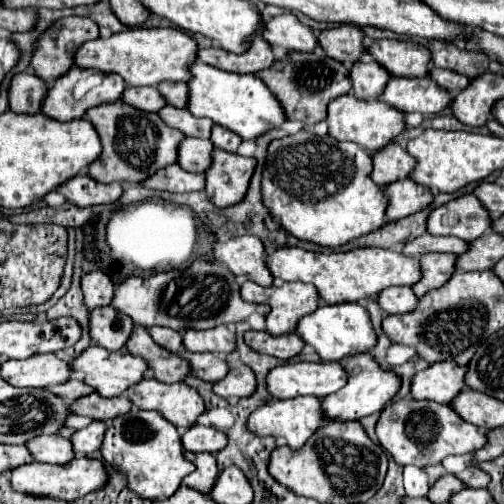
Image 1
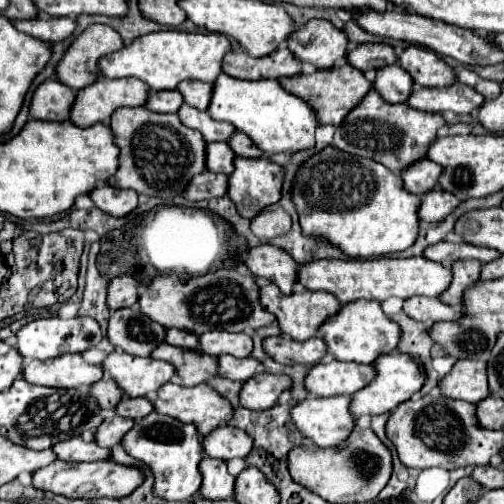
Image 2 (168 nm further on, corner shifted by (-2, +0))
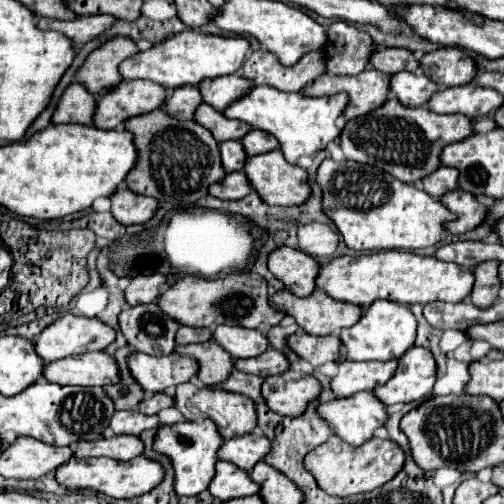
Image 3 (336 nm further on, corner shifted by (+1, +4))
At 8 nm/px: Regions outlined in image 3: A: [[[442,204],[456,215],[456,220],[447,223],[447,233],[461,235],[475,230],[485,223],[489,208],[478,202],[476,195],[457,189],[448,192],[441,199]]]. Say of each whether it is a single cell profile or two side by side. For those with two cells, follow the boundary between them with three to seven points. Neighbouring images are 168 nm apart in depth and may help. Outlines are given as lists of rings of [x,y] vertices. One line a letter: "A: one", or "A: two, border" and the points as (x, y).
A: one

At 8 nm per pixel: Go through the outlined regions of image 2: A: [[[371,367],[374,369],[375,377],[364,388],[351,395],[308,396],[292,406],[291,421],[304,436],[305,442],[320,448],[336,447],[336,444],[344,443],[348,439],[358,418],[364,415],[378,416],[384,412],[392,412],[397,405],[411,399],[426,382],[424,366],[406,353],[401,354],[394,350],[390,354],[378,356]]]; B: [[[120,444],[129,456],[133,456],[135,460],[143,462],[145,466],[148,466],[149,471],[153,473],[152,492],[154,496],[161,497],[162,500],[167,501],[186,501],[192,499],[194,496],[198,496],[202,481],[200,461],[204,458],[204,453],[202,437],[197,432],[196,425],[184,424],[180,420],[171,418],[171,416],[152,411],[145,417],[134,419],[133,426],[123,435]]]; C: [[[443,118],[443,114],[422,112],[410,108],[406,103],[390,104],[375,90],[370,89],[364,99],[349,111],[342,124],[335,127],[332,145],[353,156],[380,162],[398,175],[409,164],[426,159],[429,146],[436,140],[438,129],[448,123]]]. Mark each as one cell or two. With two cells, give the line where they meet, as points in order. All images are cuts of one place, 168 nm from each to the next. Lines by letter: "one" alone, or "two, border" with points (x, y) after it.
A: two, border (350, 395), (347, 408), (355, 420)
B: one
C: one

